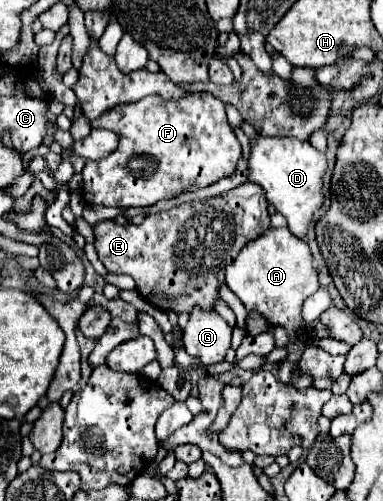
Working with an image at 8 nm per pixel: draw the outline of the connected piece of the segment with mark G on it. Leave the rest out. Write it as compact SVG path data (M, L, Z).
M194 306L188 326L182 330L182 338L186 352L210 366L224 360L230 348L232 328L218 312Z

